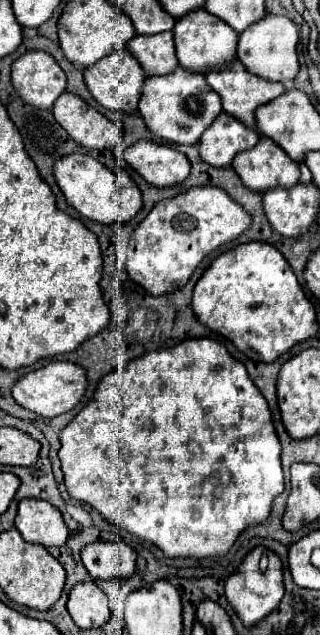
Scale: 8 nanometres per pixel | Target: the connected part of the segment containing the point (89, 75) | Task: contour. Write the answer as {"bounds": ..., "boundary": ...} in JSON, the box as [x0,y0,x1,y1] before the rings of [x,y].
{"bounds":[83,48,145,114],"boundary":[[[127,48],[115,50],[115,54],[107,54],[107,58],[101,58],[99,62],[95,62],[95,66],[89,66],[87,70],[83,70],[83,76],[89,92],[101,106],[107,106],[111,110],[121,110],[127,114],[137,110],[141,86],[145,82],[145,72],[139,66],[139,62],[129,54]]]}

